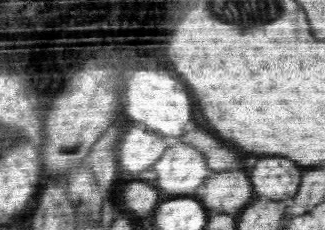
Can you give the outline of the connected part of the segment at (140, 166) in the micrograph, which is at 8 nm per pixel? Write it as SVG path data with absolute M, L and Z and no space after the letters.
M141 124L131 126L123 132L117 151L119 170L127 170L131 174L141 172L147 177L147 168L151 168L165 152L179 144L179 138L171 140L159 136L155 131L149 131Z

